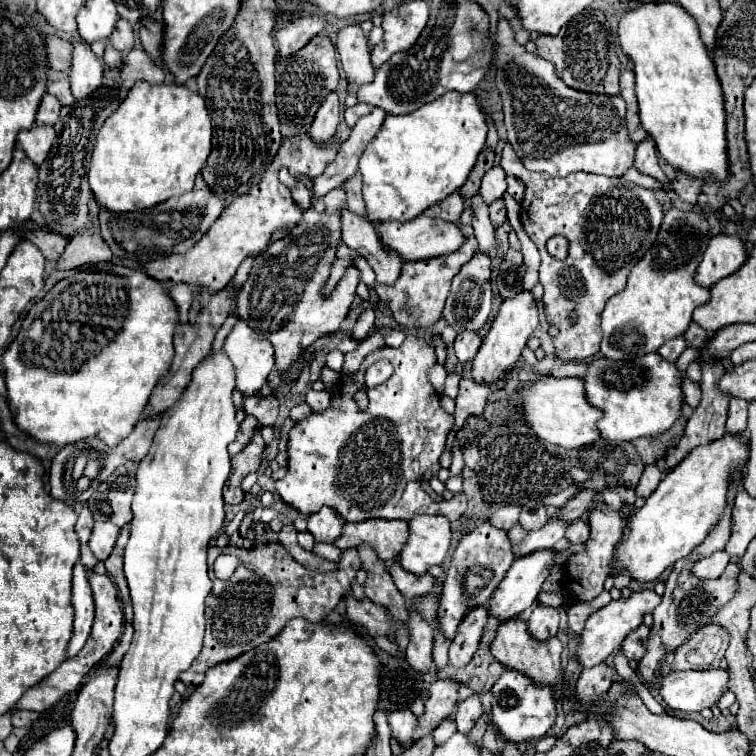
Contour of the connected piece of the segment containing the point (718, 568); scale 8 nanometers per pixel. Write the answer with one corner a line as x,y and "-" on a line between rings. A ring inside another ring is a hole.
720,550
720,552
714,552
712,556
696,562
696,566
692,568
692,574
698,578
720,578
728,562
730,562
730,556
724,550

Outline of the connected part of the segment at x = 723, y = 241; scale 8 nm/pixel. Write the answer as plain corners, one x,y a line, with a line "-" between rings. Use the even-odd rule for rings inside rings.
718,234
710,240
704,260
696,270
696,282
710,288
720,278
734,274
748,258
748,248
738,234

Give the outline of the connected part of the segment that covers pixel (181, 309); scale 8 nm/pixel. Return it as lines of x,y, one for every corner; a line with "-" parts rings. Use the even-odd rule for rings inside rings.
176,284
174,288
170,288
170,298
174,300
178,314
180,314
180,322
188,320
188,310
192,304
192,288
186,284

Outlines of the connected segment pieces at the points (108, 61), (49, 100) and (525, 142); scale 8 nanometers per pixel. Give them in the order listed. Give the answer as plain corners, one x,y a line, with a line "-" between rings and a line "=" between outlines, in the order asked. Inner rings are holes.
108,44
108,46
106,46
106,50
104,50
102,60
104,60
104,64
106,64
106,66
116,68
116,66
120,66
120,62
122,62
122,54
120,54
118,50
114,50
114,48
=
44,94
42,96
42,102
38,106
38,112
36,112
36,124
42,126
42,124
54,124
60,116
60,102
58,98
54,98
52,94
=
500,20
494,46
496,46
496,64
498,64
496,86
504,102
508,142
512,144
514,152
528,170
548,172
550,176
560,176
560,178
572,172
622,176
628,168
634,166
636,146
634,142
630,142
626,132
626,120
624,120
626,102
620,96
586,94
568,88
560,78
556,78
554,66
548,60
538,58
536,54
528,54
524,46
516,44
508,20

